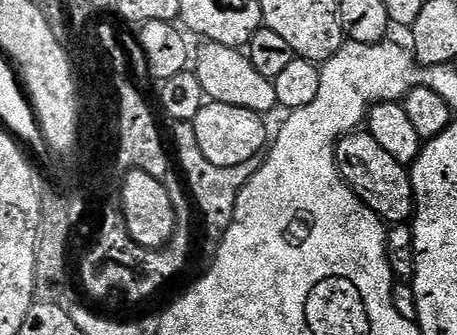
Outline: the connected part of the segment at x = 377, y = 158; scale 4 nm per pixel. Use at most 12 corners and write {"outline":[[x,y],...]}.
{"outline":[[372,135],[336,144],[341,178],[385,224],[414,215],[413,180]]}

